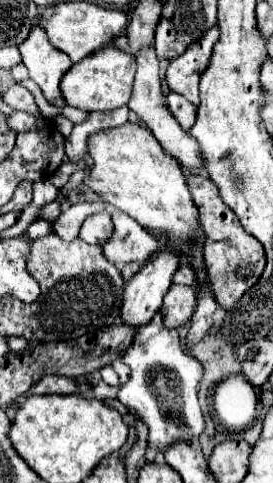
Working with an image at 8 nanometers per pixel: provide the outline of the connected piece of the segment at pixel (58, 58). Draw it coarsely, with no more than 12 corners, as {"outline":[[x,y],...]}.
{"outline":[[39,24],[19,46],[29,78],[55,106],[69,56],[49,44]]}

